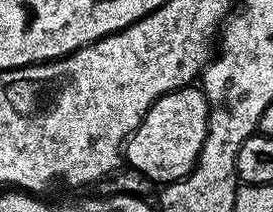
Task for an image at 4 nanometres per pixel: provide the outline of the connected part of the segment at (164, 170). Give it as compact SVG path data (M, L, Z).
M190 85L159 97L147 109L143 121L129 136L123 148L123 159L128 166L147 173L154 184L168 185L186 179L197 163L209 128L209 103L200 86Z

